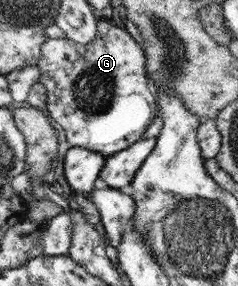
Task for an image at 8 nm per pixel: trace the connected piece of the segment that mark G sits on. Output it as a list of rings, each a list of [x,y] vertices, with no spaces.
[[[98,16],[98,37],[91,44],[81,44],[71,38],[50,38],[44,46],[44,55],[39,66],[43,76],[39,83],[48,88],[48,110],[67,132],[72,148],[88,148],[103,156],[125,151],[138,140],[151,124],[157,112],[156,95],[151,89],[147,75],[147,54],[139,44],[113,22]]]

